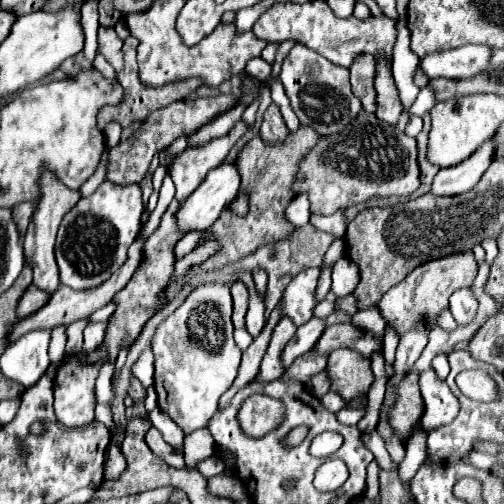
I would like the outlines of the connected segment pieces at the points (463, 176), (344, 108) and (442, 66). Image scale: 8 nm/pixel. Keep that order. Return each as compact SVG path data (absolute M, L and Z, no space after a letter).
M488 140L478 152L474 152L468 160L460 162L458 166L444 168L434 176L430 194L434 196L456 196L468 192L480 176L486 172L488 164L492 164L492 154L494 154L494 140Z
M296 44L290 50L290 54L282 64L280 80L284 84L292 110L302 126L310 126L322 136L330 136L340 134L344 128L352 124L352 120L362 112L362 104L356 96L352 96L348 72L350 72L348 68L324 60L324 56L320 56L318 52L310 50L304 44Z
M460 46L452 52L436 52L420 60L428 78L454 78L464 80L478 76L490 68L492 48L488 46Z

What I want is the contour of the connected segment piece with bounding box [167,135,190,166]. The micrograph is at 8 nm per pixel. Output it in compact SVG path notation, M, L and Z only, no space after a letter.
M183 135L183 136L179 137L177 140L175 140L170 145L170 147L168 148L170 157L168 158L167 166L169 166L174 161L174 159L180 152L182 152L183 150L186 149L189 138L190 138L190 136Z

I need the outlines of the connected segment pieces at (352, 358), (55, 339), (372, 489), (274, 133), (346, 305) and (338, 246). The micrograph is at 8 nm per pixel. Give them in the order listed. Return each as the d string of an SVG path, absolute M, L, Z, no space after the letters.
M352 350L332 352L326 374L330 380L330 390L338 392L344 400L358 396L360 392L368 392L372 384L370 360Z
M56 328L52 330L52 338L50 338L50 362L56 364L62 360L64 356L64 348L66 348L66 328Z
M372 460L367 467L366 492L364 492L370 500L376 500L379 496L379 471L378 463Z
M270 104L270 108L264 112L260 138L266 144L274 146L274 144L282 144L288 134L290 134L290 130L286 128L286 122L284 122L284 118L280 114L280 108L276 104Z
M352 294L350 296L342 296L342 298L336 298L336 310L342 310L348 316L352 316L356 312L356 298Z
M334 242L328 252L324 254L324 260L322 260L322 268L324 266L332 266L336 260L340 260L344 256L344 242Z

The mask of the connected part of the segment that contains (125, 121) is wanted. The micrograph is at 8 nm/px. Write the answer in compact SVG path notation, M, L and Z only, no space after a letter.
M130 36L130 38L124 40L124 48L122 48L122 52L124 52L124 70L118 74L118 82L120 82L120 86L124 88L124 98L122 98L122 102L120 102L118 106L106 106L106 108L102 108L102 112L98 112L98 128L100 128L100 130L102 130L110 120L120 122L124 128L130 126L130 124L136 122L136 120L142 122L142 120L146 120L152 112L156 112L156 110L160 110L160 108L164 108L164 106L168 106L168 104L172 104L172 102L176 102L176 100L184 100L192 90L196 90L198 86L202 86L202 80L196 80L196 78L192 78L192 80L182 80L182 82L174 82L174 84L168 84L168 86L162 86L162 88L144 86L144 84L140 82L138 70L136 70L136 46L138 46L138 40L136 40L134 36Z

